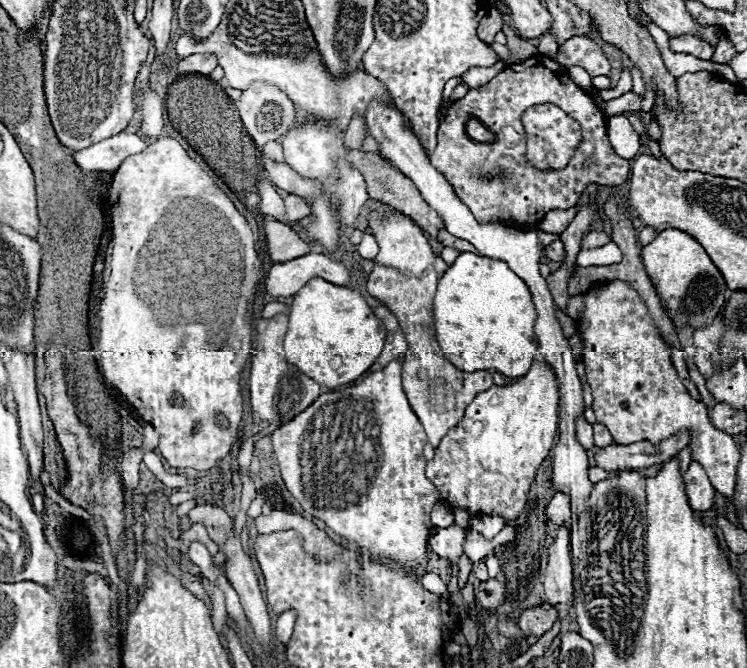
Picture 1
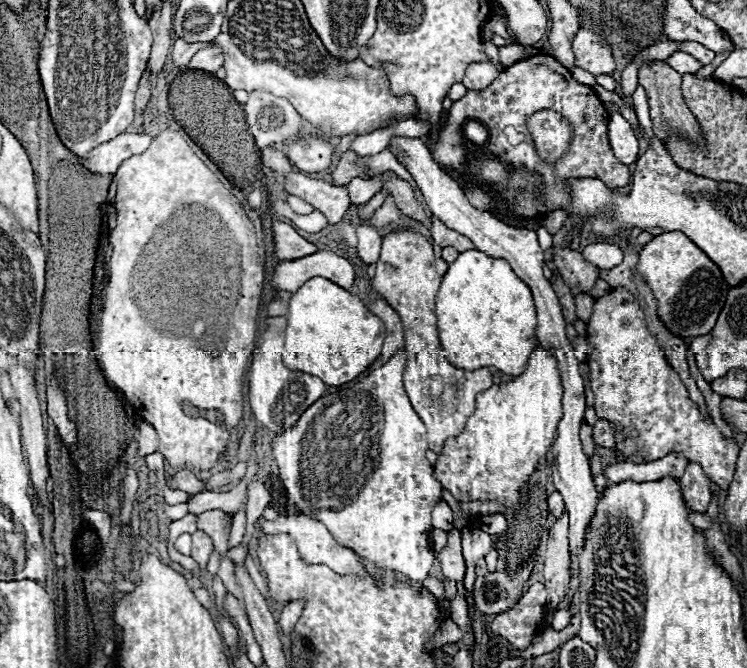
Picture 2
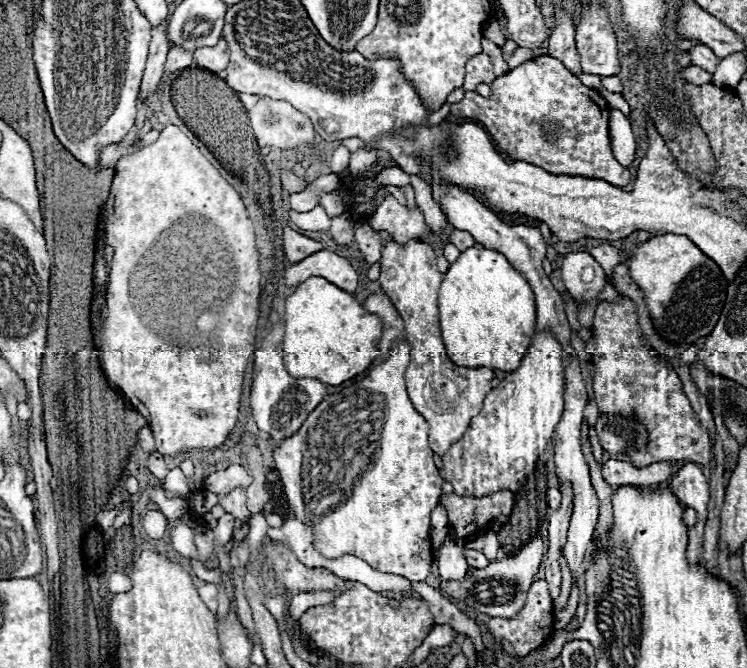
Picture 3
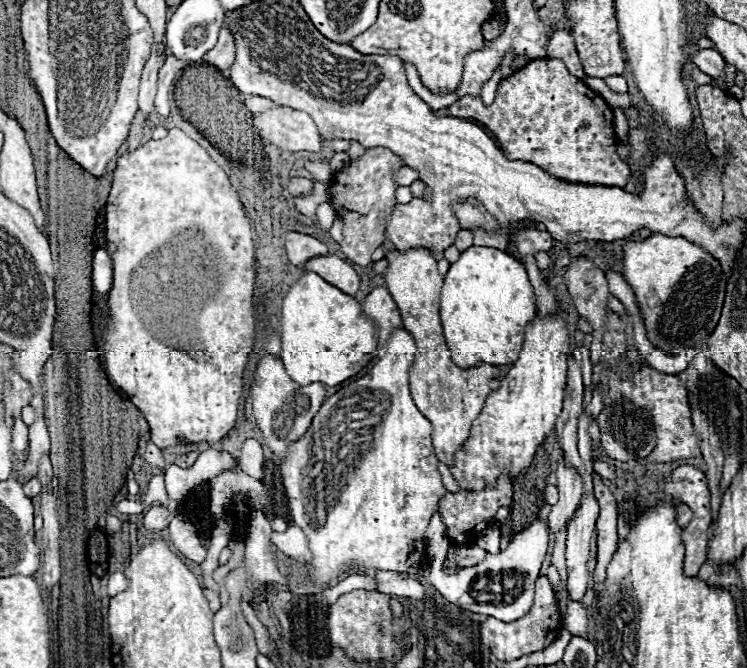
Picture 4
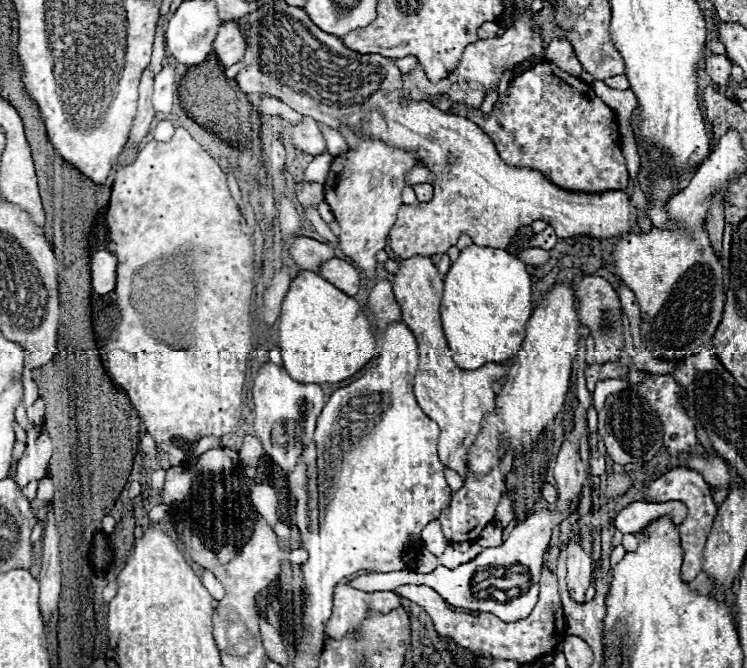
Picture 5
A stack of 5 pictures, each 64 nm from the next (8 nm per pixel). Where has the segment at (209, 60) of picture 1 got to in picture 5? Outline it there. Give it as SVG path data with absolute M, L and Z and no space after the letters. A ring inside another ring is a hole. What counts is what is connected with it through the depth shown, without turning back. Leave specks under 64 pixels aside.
M224 22L218 30L218 36L214 40L214 52L220 58L220 62L228 68L244 58L246 52L246 40L240 30L240 24L236 22Z

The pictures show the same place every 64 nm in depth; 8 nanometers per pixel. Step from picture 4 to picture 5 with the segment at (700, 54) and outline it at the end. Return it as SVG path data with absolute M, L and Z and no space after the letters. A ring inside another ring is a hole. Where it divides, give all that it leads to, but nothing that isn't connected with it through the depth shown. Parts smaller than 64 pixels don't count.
M708 54L706 56L706 74L710 76L714 88L728 90L730 88L731 61L724 55Z

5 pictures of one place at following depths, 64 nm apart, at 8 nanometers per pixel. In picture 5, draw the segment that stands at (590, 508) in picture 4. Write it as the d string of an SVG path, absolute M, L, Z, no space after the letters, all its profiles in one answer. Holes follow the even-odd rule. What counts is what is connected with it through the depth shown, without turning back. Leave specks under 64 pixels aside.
M576 532L576 538L568 542L568 576L566 576L570 598L576 604L584 602L584 594L590 586L590 580L592 580L592 558L580 542L580 532Z

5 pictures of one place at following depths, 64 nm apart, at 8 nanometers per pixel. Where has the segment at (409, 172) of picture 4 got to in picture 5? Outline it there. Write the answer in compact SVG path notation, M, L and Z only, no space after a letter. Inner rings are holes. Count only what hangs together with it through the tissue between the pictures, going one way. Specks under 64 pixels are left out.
M416 166L416 168L412 168L410 170L410 174L408 174L408 182L410 184L434 184L436 182L436 174L432 174L428 168L424 168L424 166Z

